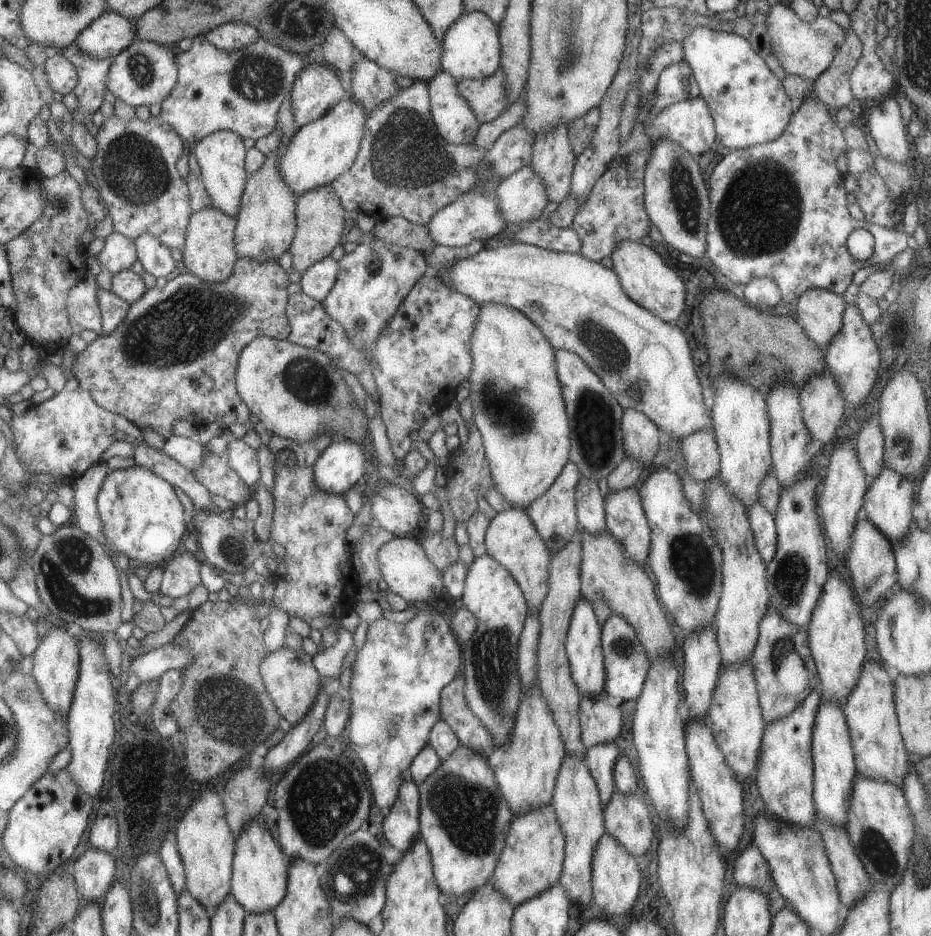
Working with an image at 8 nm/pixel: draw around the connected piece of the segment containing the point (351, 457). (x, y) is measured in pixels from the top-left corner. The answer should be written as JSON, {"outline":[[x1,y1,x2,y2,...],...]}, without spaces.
{"outline":[[335,440,314,464,315,484,328,494,343,494,358,487,366,474,366,452,358,442]]}

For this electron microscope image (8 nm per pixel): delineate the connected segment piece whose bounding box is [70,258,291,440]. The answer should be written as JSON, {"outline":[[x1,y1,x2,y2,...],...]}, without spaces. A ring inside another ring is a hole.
{"outline":[[239,258,237,264,234,266,234,271,230,278,226,278,224,282,204,282,194,274,182,274,172,278,164,288,158,289,157,287,150,288,146,294,137,302,130,306,129,314,122,320,122,324,118,324,116,332,110,334,98,335,94,342,90,342,86,346,84,352,74,356,74,366,70,368,70,374,76,376,80,380,80,385,85,390,91,393,94,401,106,411,124,416,130,420,132,424,136,425,140,430,142,428,150,428,154,432,158,432,164,440,170,439,174,432,172,432,172,424,176,420,184,420,188,418,196,418,196,422,202,422,208,419,210,422,219,422,223,428,228,428,231,424,247,425,249,422,251,411,240,397,235,382,235,373,237,370,238,360,241,351,254,341,256,338,268,336,274,339,286,340,291,334,290,322,286,316,286,308,288,308,288,286,290,285,289,276,280,266,277,260,268,260,264,264,259,263,258,260,250,260,247,258]]}

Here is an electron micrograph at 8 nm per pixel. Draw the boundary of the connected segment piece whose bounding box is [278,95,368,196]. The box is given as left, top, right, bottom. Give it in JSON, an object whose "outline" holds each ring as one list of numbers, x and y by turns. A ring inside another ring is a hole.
{"outline":[[347,95,322,118,298,127,290,138,290,144,286,144,286,150,282,152,282,160,278,160,278,174,294,196,330,185,338,176,350,170,360,152,367,118,366,110,360,108,360,104,354,104,354,100]]}

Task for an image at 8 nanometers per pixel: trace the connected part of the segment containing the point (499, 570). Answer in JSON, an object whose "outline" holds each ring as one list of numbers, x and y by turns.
{"outline":[[488,554,476,557,468,567,461,599,478,624,472,638,462,644,466,703,490,736,494,736,494,748,500,748,510,740,522,698,516,658,528,604,514,576]]}

